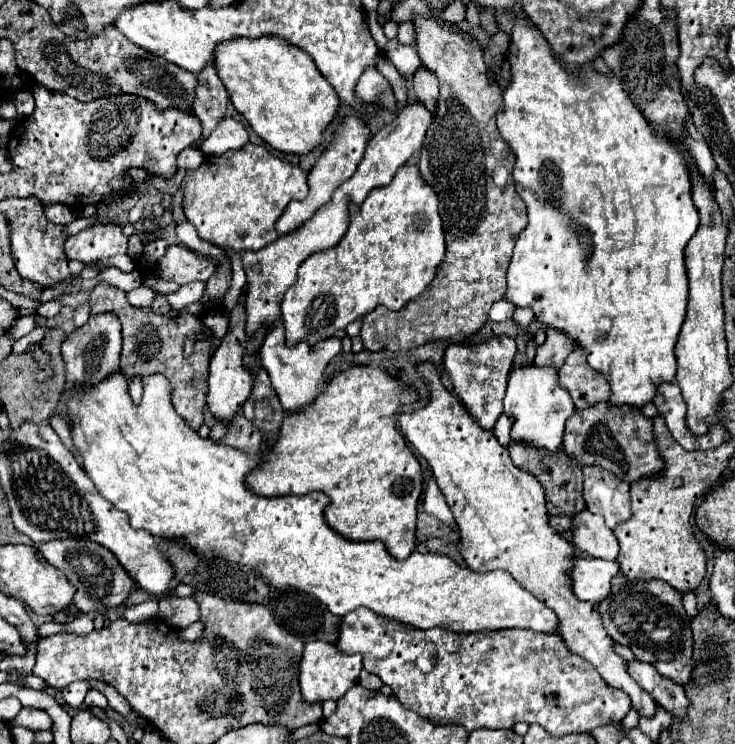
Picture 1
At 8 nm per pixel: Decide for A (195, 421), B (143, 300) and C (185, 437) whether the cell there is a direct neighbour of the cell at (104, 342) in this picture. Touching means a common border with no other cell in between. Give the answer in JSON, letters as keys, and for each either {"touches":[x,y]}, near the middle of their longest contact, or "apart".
{"A":{"touches":[120,332]},"B":"apart","C":{"touches":[95,383]}}

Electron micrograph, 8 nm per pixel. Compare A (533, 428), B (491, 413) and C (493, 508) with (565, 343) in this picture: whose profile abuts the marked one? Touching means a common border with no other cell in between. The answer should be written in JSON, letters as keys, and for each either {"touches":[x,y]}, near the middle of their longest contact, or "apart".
{"A":{"touches":[545,365]},"B":"apart","C":"apart"}

